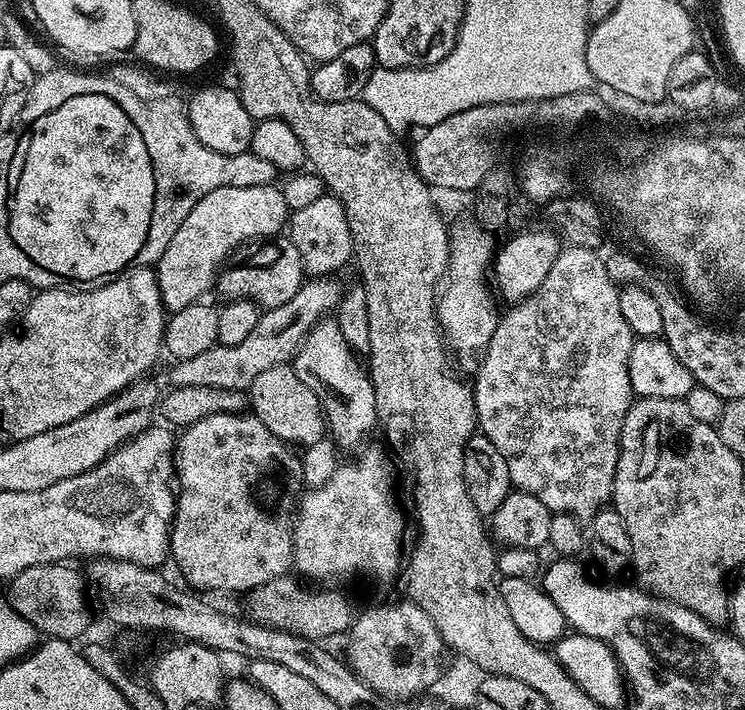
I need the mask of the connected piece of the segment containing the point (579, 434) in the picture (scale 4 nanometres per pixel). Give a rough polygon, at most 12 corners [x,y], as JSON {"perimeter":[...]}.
{"perimeter":[[568,246],[474,379],[513,489],[611,501],[634,343]]}

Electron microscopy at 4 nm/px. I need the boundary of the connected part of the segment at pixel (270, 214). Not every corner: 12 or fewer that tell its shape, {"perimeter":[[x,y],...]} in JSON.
{"perimeter":[[210,190],[156,261],[169,313],[197,303],[228,255],[290,220],[283,191]]}

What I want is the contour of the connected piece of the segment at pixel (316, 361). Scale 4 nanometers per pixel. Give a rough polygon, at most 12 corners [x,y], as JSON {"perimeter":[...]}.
{"perimeter":[[325,318],[296,351],[326,428],[356,450],[377,427],[361,357]]}

